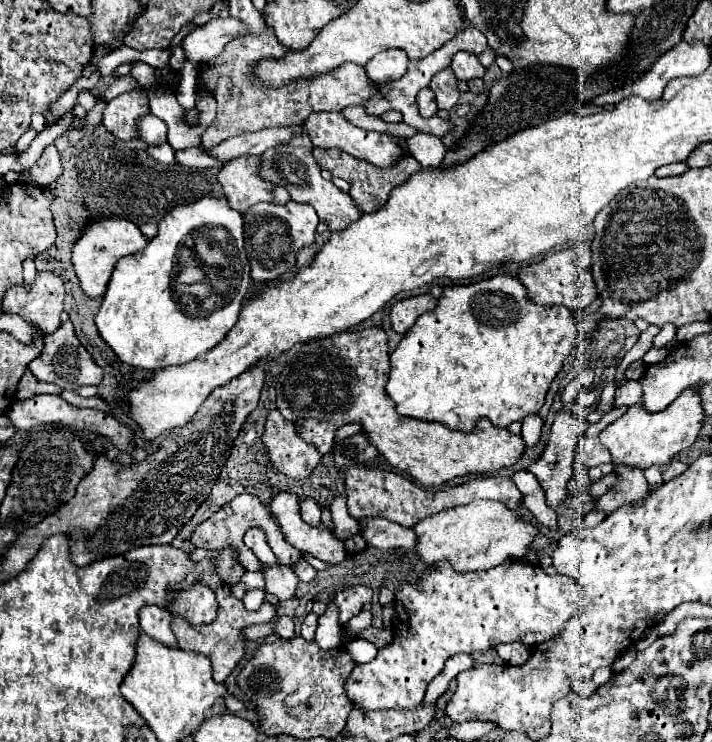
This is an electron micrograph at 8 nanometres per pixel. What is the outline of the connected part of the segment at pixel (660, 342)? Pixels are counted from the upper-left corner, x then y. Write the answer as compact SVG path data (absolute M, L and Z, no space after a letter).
M663 325L661 333L655 337L655 347L665 347L677 333L677 325Z

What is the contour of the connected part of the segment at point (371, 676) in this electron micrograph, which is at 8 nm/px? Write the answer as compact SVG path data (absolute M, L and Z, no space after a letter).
M509 559L499 567L467 573L455 571L447 561L439 561L423 573L419 583L399 583L394 601L393 643L379 649L377 657L371 662L356 664L350 676L345 679L345 695L357 709L373 711L417 707L427 691L425 687L443 671L445 661L455 653L487 651L499 643L513 641L533 647L535 643L543 643L555 637L579 607L579 585L571 577L547 575L539 565L531 565L523 559Z

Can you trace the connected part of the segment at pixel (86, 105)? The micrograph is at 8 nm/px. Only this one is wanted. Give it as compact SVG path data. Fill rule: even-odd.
M83 89L83 91L79 91L79 95L77 95L77 103L79 103L85 111L91 111L91 109L95 107L95 95L93 95L89 89Z

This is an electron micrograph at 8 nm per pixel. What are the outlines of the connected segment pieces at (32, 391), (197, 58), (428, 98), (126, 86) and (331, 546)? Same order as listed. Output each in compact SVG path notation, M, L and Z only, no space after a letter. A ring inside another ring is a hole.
M25 371L25 375L21 377L19 385L17 385L17 399L29 399L31 395L41 395L41 393L59 393L61 389L51 385L51 383L39 383L31 371Z
M215 17L211 23L191 31L183 39L185 57L189 61L193 61L195 65L207 63L209 59L217 57L229 41L245 37L245 35L249 35L249 31L239 19L235 19L235 17L227 17L227 19Z
M421 89L417 93L417 109L419 109L419 115L421 117L433 117L437 113L437 107L435 107L435 95L431 95L431 89Z
M125 75L125 77L117 77L101 95L97 95L97 99L99 101L103 101L103 103L109 103L111 99L115 99L117 95L121 95L121 93L127 93L127 91L133 91L137 87L137 83L135 83L135 79L131 77L131 75Z
M275 493L269 501L269 509L277 515L285 539L301 553L311 553L313 557L339 565L345 559L343 541L339 541L327 527L311 527L303 523L299 515L299 499L291 493Z

